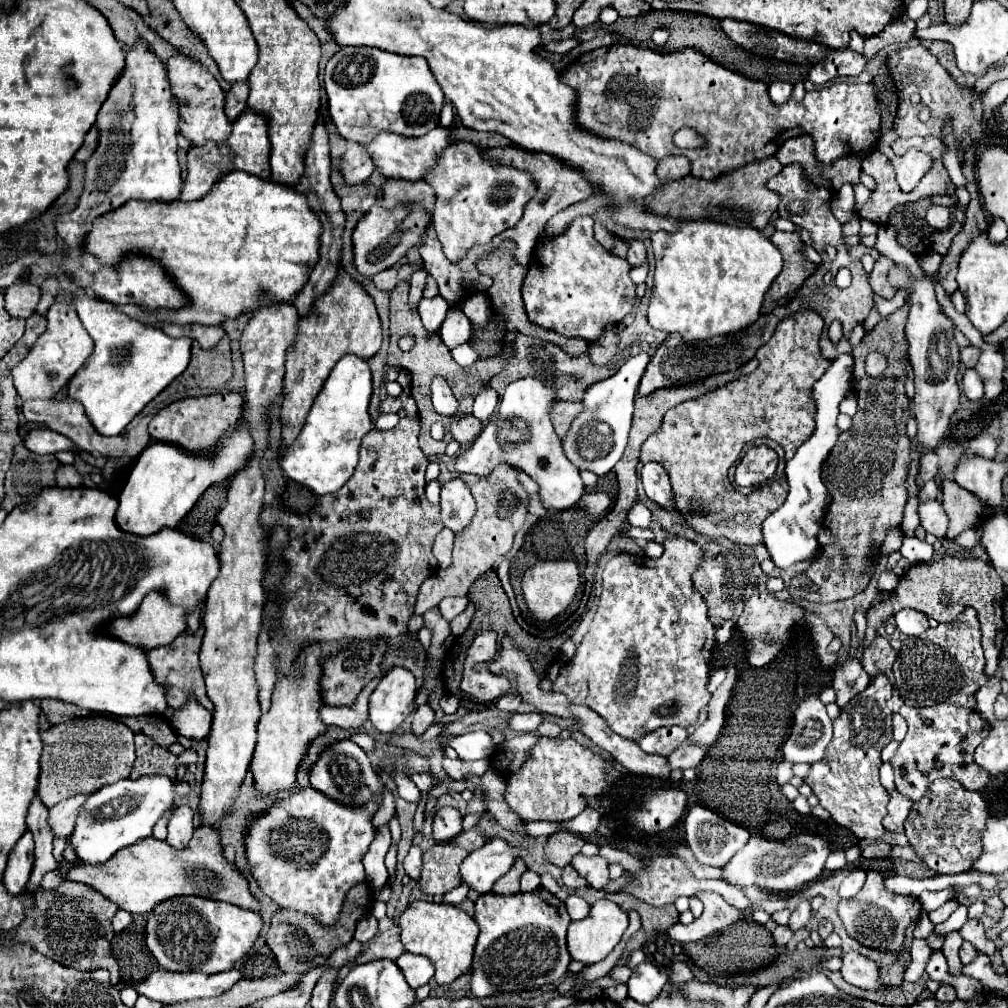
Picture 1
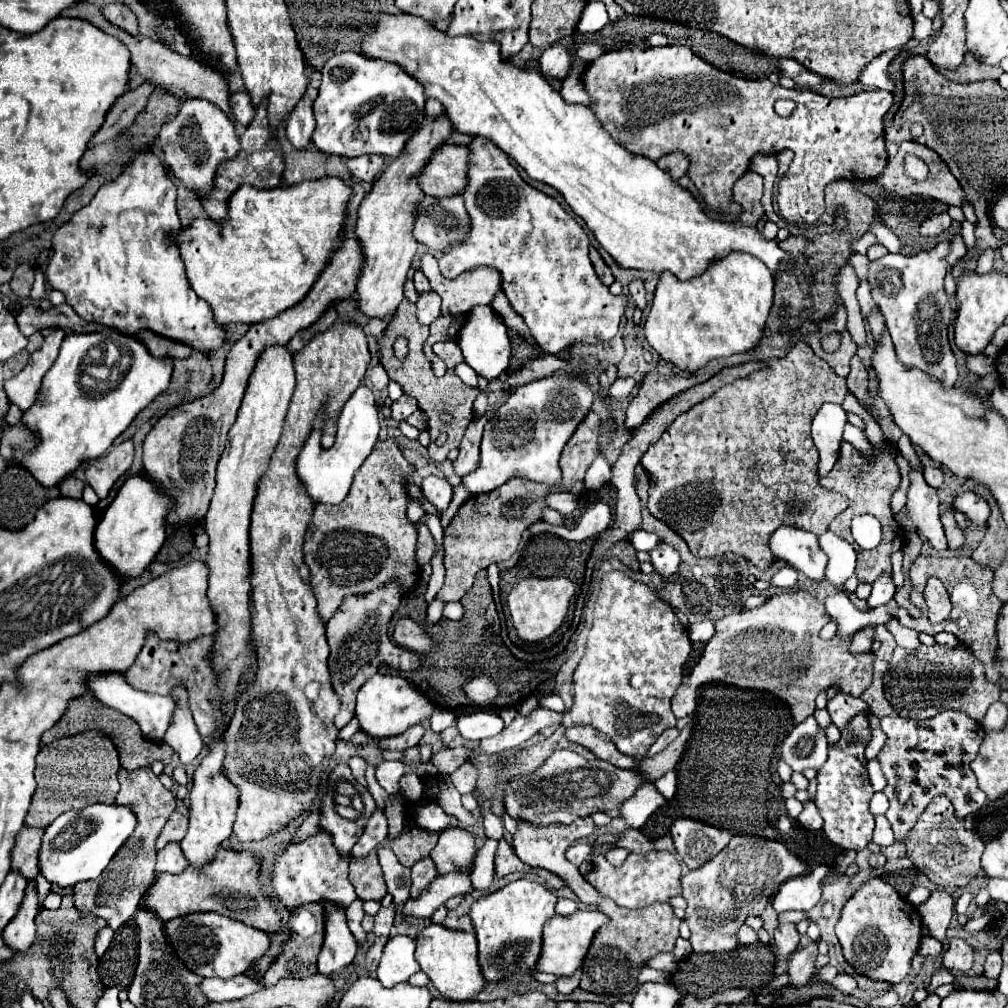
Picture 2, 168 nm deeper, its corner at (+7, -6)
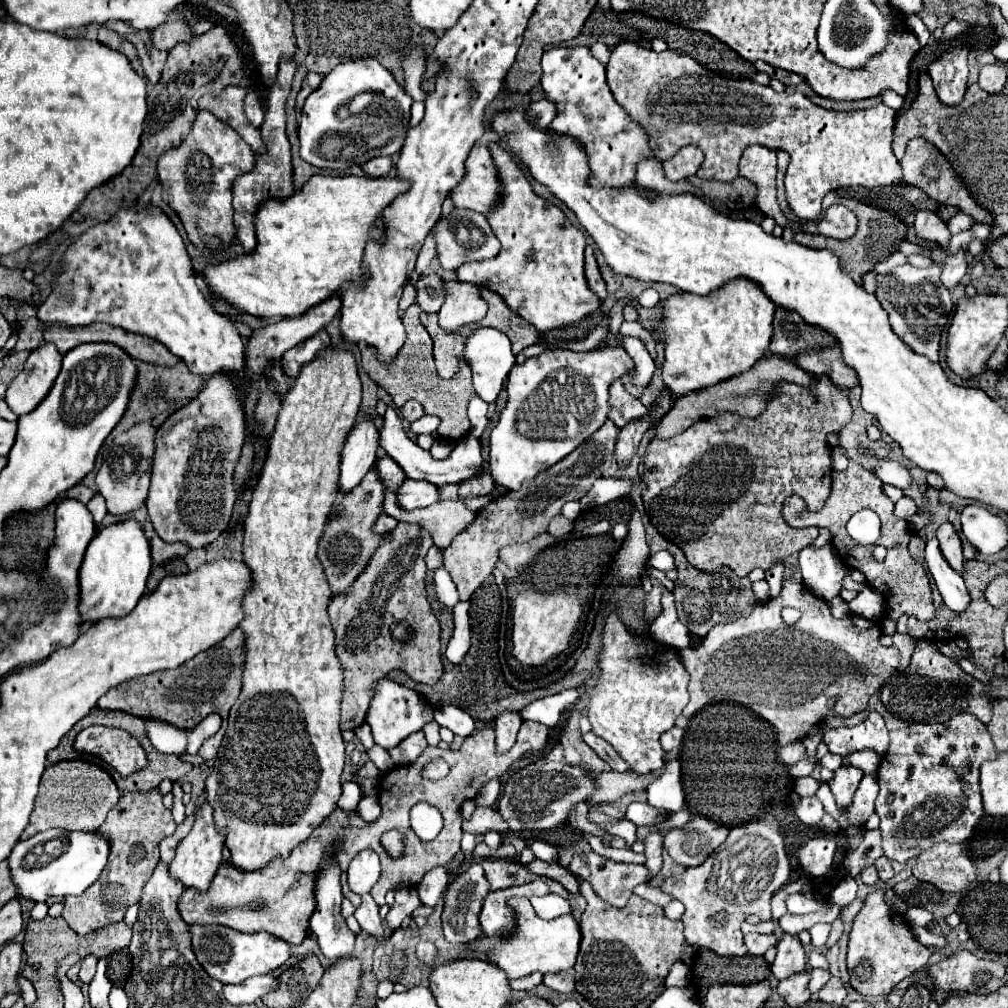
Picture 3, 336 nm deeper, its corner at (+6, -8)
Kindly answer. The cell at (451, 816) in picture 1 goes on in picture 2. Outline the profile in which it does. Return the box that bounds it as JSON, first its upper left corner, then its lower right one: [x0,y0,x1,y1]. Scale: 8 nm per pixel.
[431,827,477,875]

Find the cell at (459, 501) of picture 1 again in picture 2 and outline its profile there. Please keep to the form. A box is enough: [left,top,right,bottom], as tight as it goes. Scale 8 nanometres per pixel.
[421,477,453,513]

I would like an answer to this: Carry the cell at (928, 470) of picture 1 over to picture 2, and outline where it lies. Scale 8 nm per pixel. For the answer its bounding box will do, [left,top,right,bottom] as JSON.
[923,467,945,489]

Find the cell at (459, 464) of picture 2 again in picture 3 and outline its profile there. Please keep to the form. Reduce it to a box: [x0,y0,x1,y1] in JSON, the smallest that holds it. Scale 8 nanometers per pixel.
[458,471,494,497]

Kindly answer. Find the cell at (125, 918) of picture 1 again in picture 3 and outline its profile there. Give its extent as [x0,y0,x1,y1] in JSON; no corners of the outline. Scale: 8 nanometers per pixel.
[78,955,98,983]

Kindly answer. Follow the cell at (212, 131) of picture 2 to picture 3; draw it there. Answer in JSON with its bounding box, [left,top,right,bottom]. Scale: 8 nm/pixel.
[158,111,254,249]

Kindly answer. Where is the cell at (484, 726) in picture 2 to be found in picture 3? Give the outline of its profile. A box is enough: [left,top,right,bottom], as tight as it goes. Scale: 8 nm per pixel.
[434,705,476,737]

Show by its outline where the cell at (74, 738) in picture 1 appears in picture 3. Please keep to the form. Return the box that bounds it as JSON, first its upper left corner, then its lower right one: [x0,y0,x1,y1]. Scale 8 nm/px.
[22,759,120,839]

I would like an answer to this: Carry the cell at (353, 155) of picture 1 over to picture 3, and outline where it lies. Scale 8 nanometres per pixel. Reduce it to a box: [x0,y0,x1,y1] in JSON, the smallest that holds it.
[362,157,392,177]

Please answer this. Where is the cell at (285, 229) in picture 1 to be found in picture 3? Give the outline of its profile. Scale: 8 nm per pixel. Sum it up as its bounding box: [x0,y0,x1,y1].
[202,175,408,321]

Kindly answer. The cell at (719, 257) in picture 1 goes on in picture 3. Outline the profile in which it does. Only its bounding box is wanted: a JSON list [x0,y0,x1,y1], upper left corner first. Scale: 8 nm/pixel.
[662,277,774,395]

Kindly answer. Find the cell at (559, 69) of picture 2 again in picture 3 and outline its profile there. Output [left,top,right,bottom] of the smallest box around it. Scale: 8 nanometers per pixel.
[542,47,652,185]

